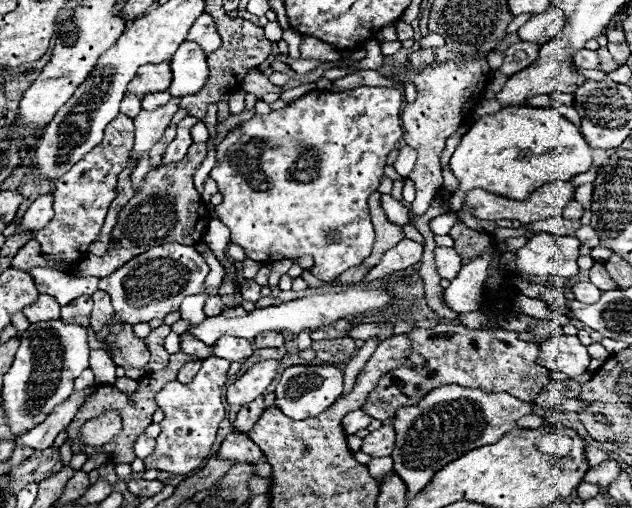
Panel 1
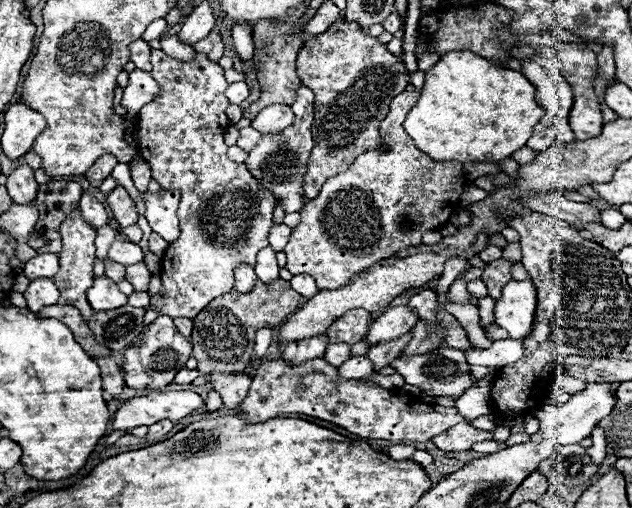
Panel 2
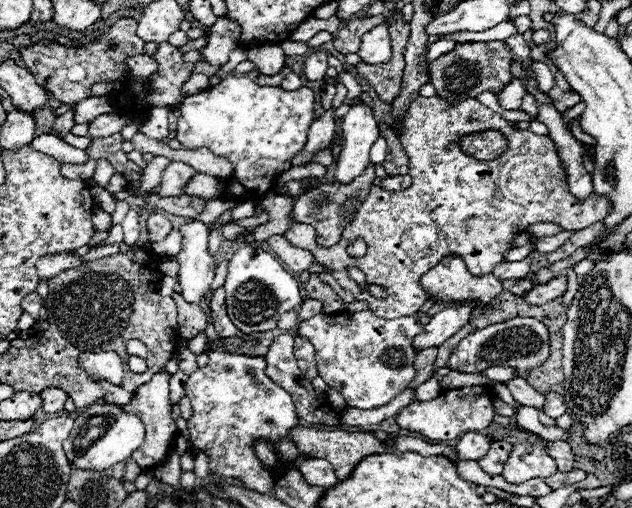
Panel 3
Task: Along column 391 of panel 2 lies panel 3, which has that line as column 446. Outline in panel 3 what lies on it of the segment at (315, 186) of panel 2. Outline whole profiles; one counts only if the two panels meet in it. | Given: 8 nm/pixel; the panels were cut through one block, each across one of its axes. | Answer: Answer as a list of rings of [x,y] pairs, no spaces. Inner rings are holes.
[[[502,40],[462,42],[428,66],[430,70],[428,82],[436,88],[436,94],[444,98],[448,104],[458,104],[466,98],[476,98],[482,92],[494,92],[498,96],[504,90],[504,86],[510,84],[514,78],[510,72],[512,62],[514,54]],[[448,68],[458,68],[458,70],[448,70]]]

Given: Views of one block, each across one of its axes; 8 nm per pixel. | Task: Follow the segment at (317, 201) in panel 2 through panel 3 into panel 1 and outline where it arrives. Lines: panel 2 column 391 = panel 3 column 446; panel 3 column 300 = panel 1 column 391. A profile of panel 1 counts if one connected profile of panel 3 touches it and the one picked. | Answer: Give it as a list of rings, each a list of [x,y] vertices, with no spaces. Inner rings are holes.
[[[374,192],[368,198],[368,208],[370,208],[370,218],[372,218],[374,232],[376,232],[376,242],[374,242],[372,254],[362,262],[362,266],[372,270],[374,266],[380,264],[380,258],[382,258],[384,252],[394,248],[400,240],[404,240],[404,232],[402,232],[402,226],[396,226],[396,224],[388,222],[384,210],[378,208],[378,192]]]

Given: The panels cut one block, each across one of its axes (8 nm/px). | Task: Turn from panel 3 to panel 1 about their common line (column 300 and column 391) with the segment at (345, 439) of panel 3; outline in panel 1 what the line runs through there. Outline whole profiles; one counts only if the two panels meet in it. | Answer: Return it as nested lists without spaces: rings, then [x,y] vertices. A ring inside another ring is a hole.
[[[382,426],[382,428],[370,432],[370,436],[364,438],[364,444],[362,444],[360,450],[364,454],[370,454],[372,458],[390,456],[392,448],[394,448],[394,438],[396,438],[394,428],[392,426]]]

